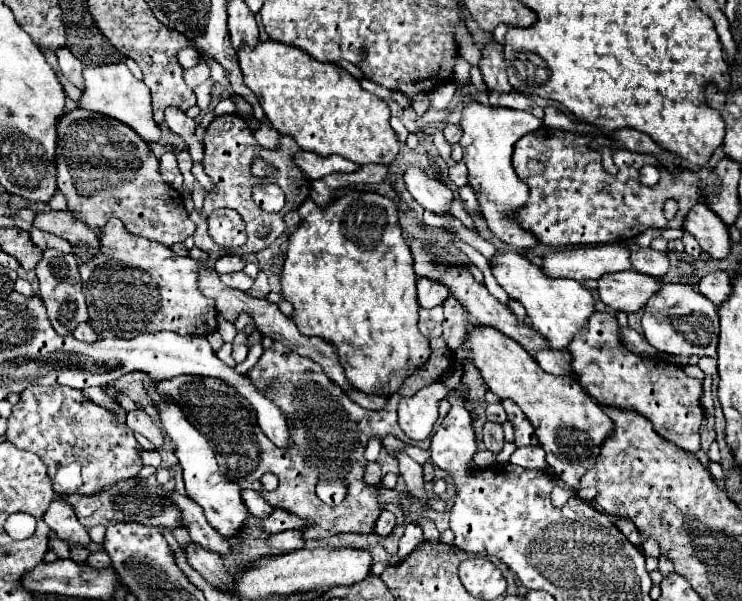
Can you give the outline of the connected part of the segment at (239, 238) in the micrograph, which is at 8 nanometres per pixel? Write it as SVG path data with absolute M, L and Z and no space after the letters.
M216 209L208 217L208 231L220 247L240 247L246 241L244 221L232 209Z

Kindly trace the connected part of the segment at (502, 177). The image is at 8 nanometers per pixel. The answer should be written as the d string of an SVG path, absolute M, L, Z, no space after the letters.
M460 91L460 95L464 99L462 121L460 121L460 127L464 131L464 135L460 139L460 147L464 151L462 161L468 167L470 185L478 197L480 211L484 215L490 231L502 243L506 243L510 247L520 247L520 249L534 247L536 237L512 221L512 213L518 207L522 207L528 199L528 187L524 185L524 181L518 179L518 175L512 169L512 149L520 137L542 127L542 121L526 111L508 109L508 107L490 107L490 105L472 101L470 95L466 95L462 91Z

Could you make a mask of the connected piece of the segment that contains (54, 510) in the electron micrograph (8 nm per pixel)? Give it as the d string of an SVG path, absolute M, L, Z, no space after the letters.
M56 497L50 505L48 511L44 513L44 521L46 525L64 541L68 541L68 545L78 543L78 545L88 545L90 537L88 531L84 529L84 525L80 525L80 521L76 519L76 513L72 509L72 505L68 505L66 501L62 501L60 497Z

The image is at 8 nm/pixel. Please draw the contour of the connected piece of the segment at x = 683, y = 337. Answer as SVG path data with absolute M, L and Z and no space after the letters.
M662 283L662 287L650 297L642 317L644 337L652 347L670 355L698 355L716 357L718 345L718 311L690 283Z

